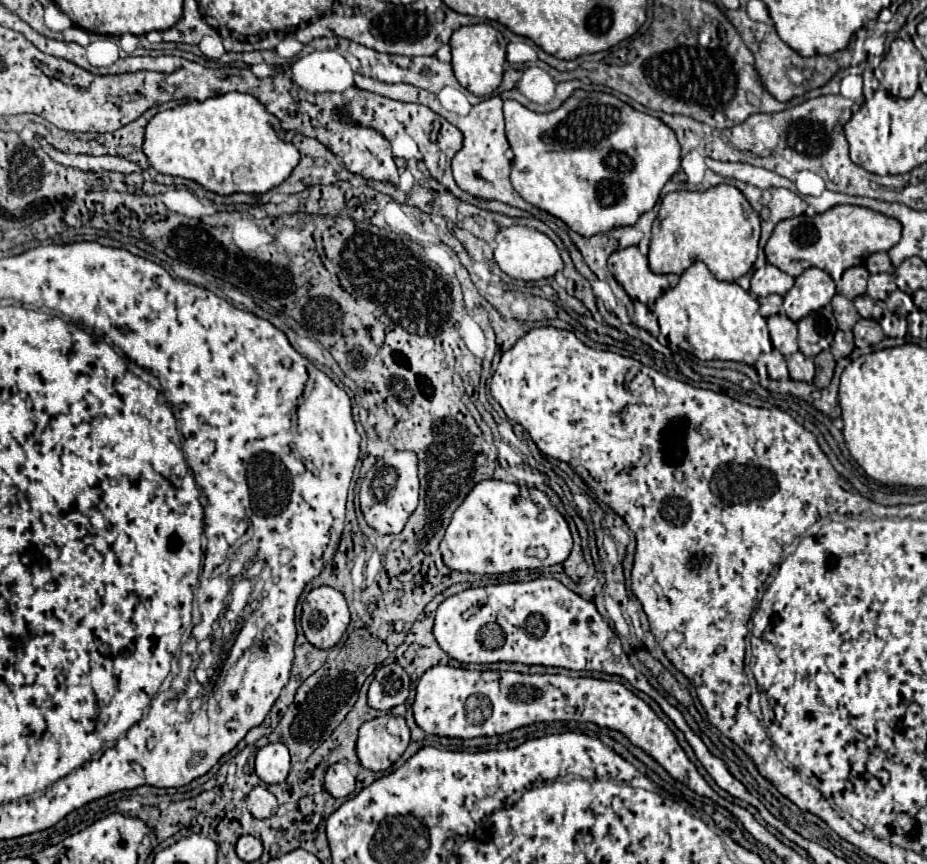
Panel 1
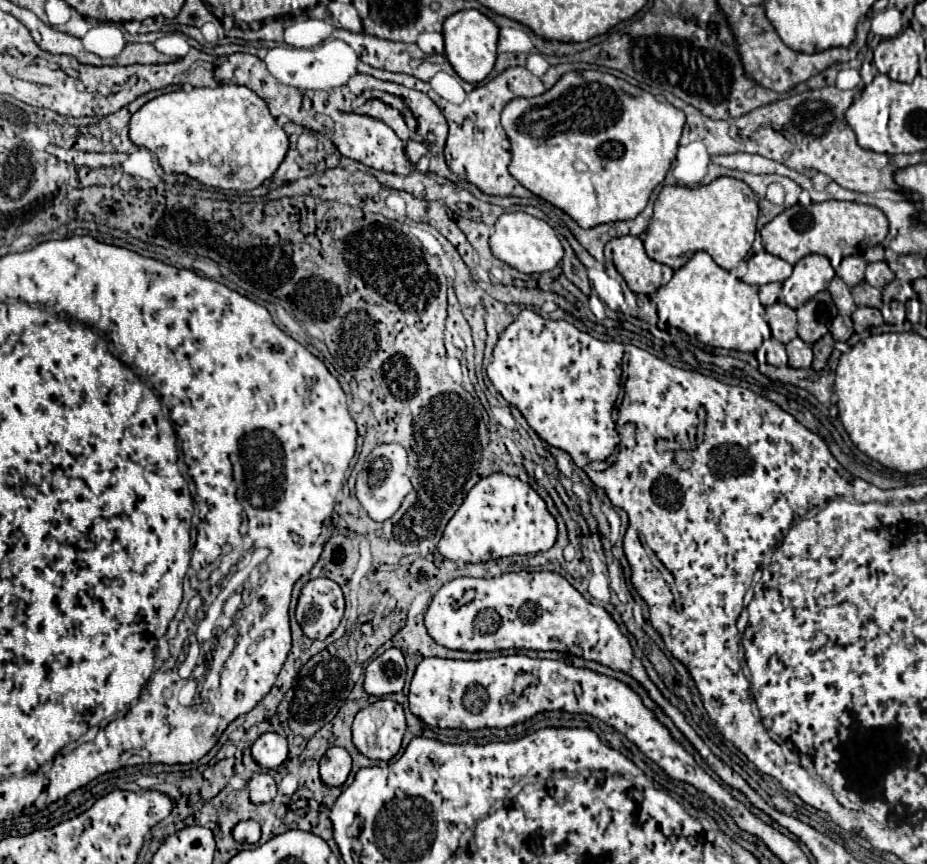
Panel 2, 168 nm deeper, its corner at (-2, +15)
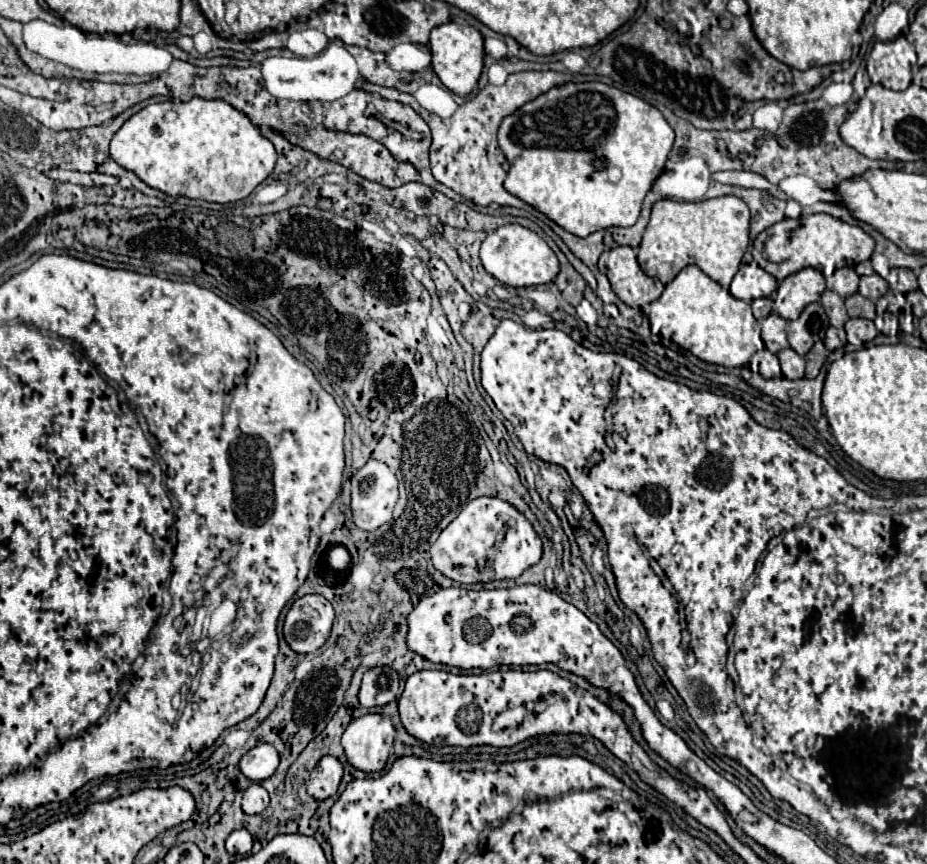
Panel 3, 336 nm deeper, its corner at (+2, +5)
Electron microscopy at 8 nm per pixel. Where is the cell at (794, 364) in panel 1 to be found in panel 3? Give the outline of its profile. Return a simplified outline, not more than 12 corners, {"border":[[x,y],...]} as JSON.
{"border":[[794,349],[778,353],[786,379],[804,377],[804,357]]}

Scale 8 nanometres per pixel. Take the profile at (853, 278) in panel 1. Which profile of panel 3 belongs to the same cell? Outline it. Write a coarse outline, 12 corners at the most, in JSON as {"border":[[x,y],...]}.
{"border":[[852,267],[836,269],[826,287],[840,297],[858,291],[858,275]]}

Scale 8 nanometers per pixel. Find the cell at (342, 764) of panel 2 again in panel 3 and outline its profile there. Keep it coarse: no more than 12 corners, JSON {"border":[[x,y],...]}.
{"border":[[322,757],[310,773],[308,793],[322,801],[338,791],[342,765]]}

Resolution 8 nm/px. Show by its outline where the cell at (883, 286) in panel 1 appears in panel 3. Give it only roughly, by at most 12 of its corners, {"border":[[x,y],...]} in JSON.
{"border":[[880,275],[860,277],[858,293],[876,301],[888,291]]}

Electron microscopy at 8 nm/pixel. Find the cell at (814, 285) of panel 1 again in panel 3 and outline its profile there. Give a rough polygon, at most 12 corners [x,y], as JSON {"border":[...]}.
{"border":[[812,267],[780,281],[774,313],[798,319],[826,289]]}

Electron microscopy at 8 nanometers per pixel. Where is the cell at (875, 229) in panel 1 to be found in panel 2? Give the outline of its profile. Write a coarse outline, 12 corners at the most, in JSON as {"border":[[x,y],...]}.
{"border":[[856,201],[794,205],[762,231],[768,253],[796,265],[818,253],[836,267],[888,235]]}

